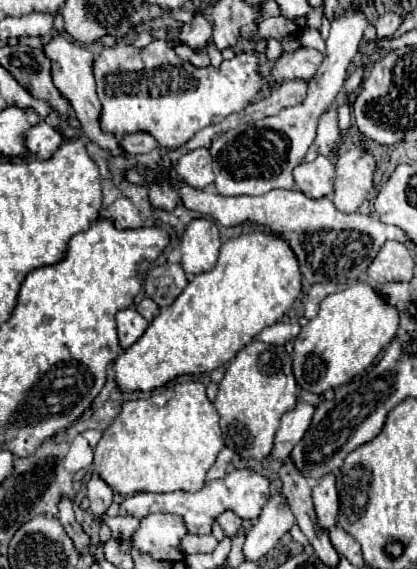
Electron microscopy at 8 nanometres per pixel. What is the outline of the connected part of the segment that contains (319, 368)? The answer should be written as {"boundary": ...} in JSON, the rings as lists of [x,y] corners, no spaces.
{"boundary":[[[354,282],[350,288],[330,294],[322,300],[318,316],[302,326],[294,340],[292,374],[306,392],[322,394],[350,382],[368,368],[376,356],[392,342],[398,330],[398,312],[366,282]]]}

